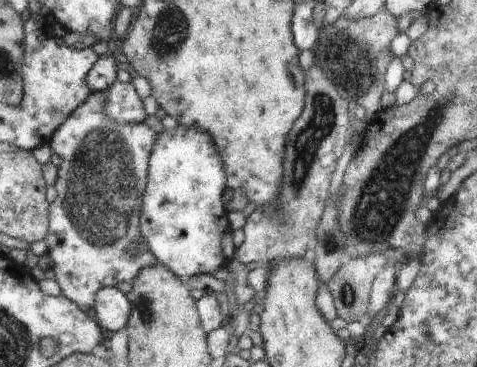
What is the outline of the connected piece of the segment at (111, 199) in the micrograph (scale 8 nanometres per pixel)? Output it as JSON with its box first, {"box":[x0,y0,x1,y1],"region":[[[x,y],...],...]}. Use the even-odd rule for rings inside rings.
{"box":[43,91,160,315],"region":[[[98,91],[93,92],[90,97],[85,100],[64,122],[59,126],[58,129],[54,131],[54,134],[50,137],[50,148],[60,156],[62,160],[59,168],[57,169],[56,180],[54,180],[54,188],[56,188],[57,196],[56,199],[49,204],[48,216],[49,216],[49,231],[46,238],[43,240],[47,246],[48,256],[51,256],[54,266],[54,280],[58,283],[61,288],[61,294],[66,298],[69,298],[72,302],[75,302],[86,314],[90,315],[94,298],[96,293],[101,288],[115,287],[116,284],[120,282],[130,282],[134,280],[138,271],[145,266],[152,266],[156,263],[160,263],[159,260],[152,254],[152,251],[144,244],[144,246],[139,244],[141,239],[140,230],[140,213],[142,197],[147,185],[148,180],[148,165],[149,158],[158,136],[156,132],[152,130],[146,123],[117,123],[113,121],[103,109],[104,102],[104,92]]]}

